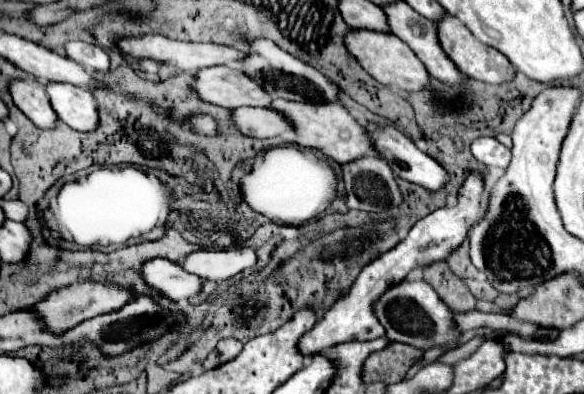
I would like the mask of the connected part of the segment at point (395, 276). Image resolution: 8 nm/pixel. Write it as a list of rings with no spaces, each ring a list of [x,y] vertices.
[[[480,171],[468,173],[468,177],[464,179],[464,183],[458,191],[458,203],[454,207],[436,209],[434,213],[420,219],[410,229],[406,239],[402,239],[394,249],[390,249],[390,253],[384,253],[380,259],[366,265],[362,269],[362,273],[358,275],[356,283],[344,295],[340,295],[336,305],[332,305],[332,309],[328,309],[328,313],[324,313],[324,317],[312,327],[312,331],[308,331],[300,339],[298,351],[302,355],[316,355],[316,353],[322,353],[322,351],[338,345],[338,343],[368,341],[368,339],[382,337],[384,327],[374,317],[372,303],[384,293],[384,289],[404,281],[404,277],[416,265],[422,267],[422,265],[430,265],[434,261],[442,261],[448,257],[448,253],[452,253],[452,249],[456,249],[456,245],[462,245],[468,235],[468,229],[472,229],[474,223],[480,221],[480,217],[484,217],[484,211],[486,211],[484,191],[486,191],[484,175]]]

